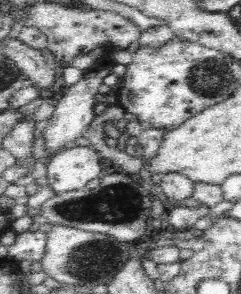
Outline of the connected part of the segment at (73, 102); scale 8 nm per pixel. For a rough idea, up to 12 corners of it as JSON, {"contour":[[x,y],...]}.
{"contour":[[118,43],[54,102],[43,132],[48,159],[74,147],[96,116],[102,80],[118,64]]}

